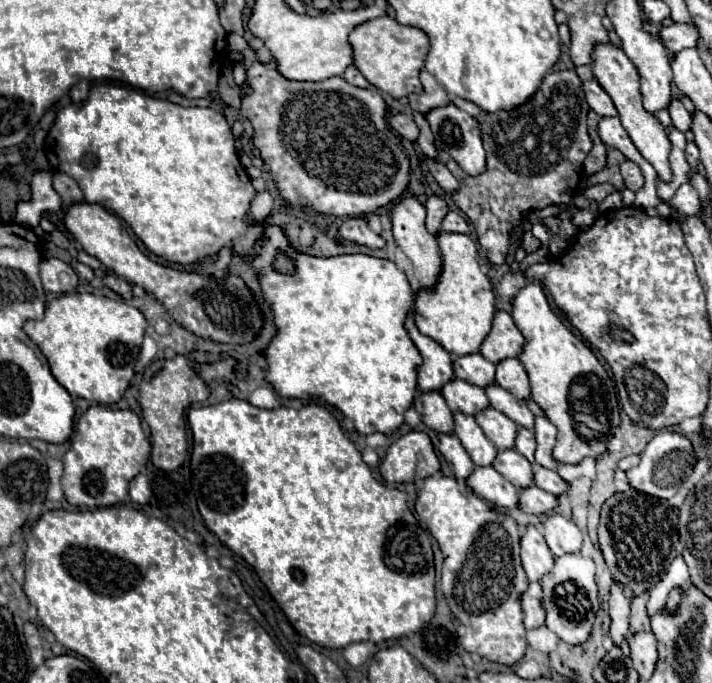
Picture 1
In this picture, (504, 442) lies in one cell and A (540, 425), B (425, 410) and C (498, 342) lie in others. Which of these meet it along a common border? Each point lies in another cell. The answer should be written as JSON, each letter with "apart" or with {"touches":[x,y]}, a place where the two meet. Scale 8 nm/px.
{"A":"apart","B":"apart","C":"apart"}

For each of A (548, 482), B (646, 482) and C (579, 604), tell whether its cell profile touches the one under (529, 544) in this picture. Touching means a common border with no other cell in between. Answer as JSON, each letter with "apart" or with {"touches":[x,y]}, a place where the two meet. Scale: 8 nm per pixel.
{"A":"apart","B":"apart","C":{"touches":[549,570]}}

